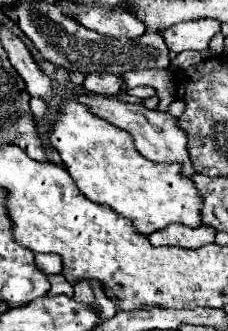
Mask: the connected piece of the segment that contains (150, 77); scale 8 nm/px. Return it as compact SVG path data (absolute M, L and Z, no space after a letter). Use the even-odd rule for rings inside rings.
M140 70L140 72L126 72L123 74L127 88L147 85L156 88L159 98L158 110L168 111L174 101L174 78L170 70Z

